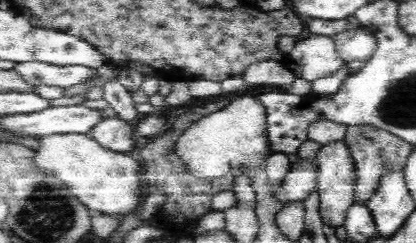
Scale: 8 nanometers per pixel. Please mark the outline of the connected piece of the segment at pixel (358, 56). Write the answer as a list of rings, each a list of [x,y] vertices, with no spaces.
[[[364,27],[357,30],[348,30],[333,37],[336,51],[345,62],[364,60],[365,62],[374,54],[377,48],[376,37]]]

